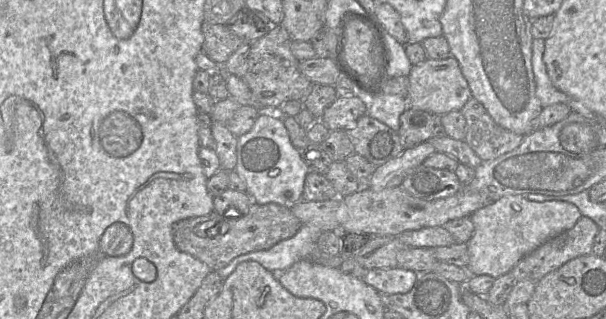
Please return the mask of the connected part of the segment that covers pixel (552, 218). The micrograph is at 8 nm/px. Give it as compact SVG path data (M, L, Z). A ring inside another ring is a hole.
M521 195L504 196L476 210L470 217L474 232L467 242L470 275L489 275L494 279L510 272L526 255L532 253L546 241L571 229L582 214L571 203L530 201Z

